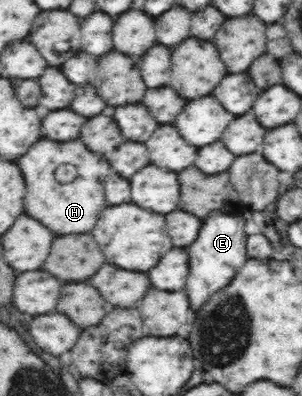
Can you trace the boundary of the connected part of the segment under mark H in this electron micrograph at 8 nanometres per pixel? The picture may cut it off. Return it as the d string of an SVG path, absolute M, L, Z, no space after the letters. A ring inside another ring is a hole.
M40 139L16 163L24 175L26 189L28 189L26 199L24 199L26 215L38 219L40 223L44 223L50 231L58 235L86 233L94 227L100 211L106 207L104 181L110 173L110 165L102 155L88 151L84 143L78 139L68 141L68 143ZM62 165L68 165L66 179L58 179L58 173L56 173L58 167ZM70 177L72 181L68 181Z

